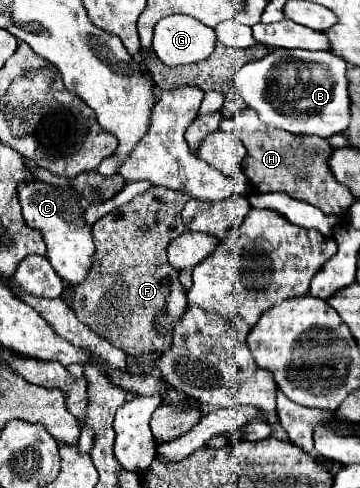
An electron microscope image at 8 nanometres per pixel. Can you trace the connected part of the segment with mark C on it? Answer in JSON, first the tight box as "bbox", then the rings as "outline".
{"bbox":[18,183,96,285],"outline":[[[26,183],[18,185],[18,197],[22,205],[22,213],[28,227],[34,227],[42,233],[42,239],[46,243],[46,257],[56,271],[56,275],[64,281],[64,285],[80,285],[84,277],[88,277],[88,271],[94,263],[96,245],[92,239],[92,225],[84,221],[84,211],[68,191],[60,191],[60,187],[48,185],[48,183]]]}

